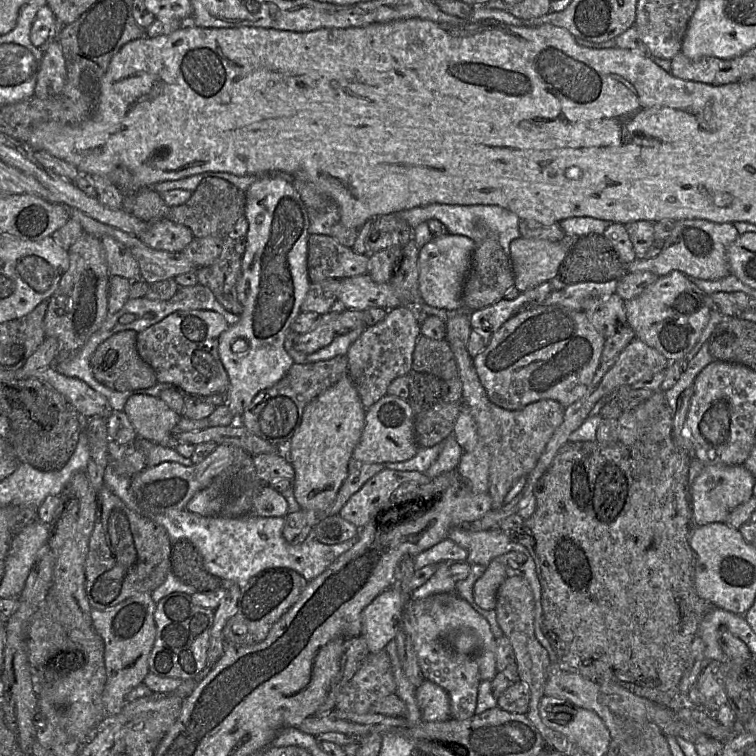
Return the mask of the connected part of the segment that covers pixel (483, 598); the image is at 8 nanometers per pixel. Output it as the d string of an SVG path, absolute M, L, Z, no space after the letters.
M507 554L494 558L483 575L474 583L473 595L480 608L495 610L498 588L508 576L507 565Z

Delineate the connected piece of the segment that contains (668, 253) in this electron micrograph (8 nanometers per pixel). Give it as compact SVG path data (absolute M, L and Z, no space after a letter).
M703 219L675 221L670 235L664 239L662 251L652 259L635 259L628 264L629 272L649 271L662 277L671 271L679 271L688 278L719 280L730 275L727 250L739 236L733 223L713 223Z

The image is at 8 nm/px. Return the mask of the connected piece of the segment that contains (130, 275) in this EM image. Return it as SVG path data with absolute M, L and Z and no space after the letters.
M111 236L101 238L111 276L121 276L130 281L140 277L138 262L131 252Z

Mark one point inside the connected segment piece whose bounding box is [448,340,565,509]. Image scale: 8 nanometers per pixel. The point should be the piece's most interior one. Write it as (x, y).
(515, 439)

